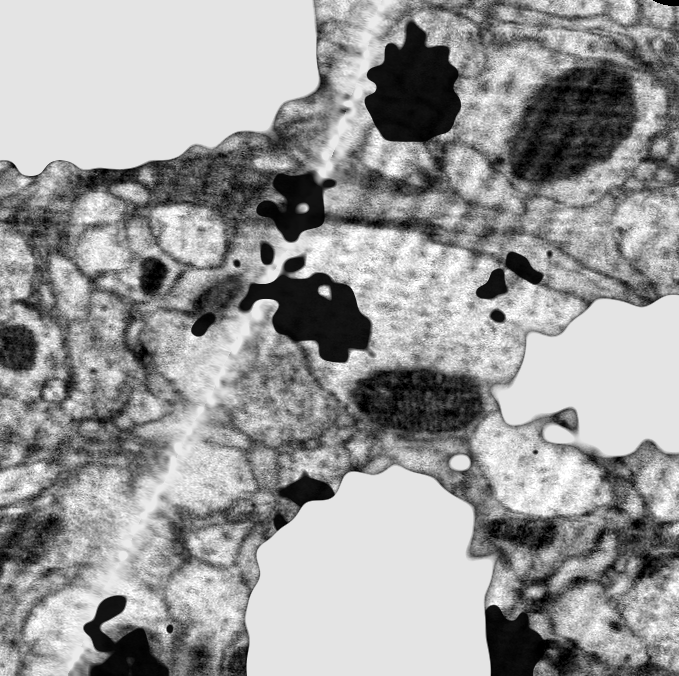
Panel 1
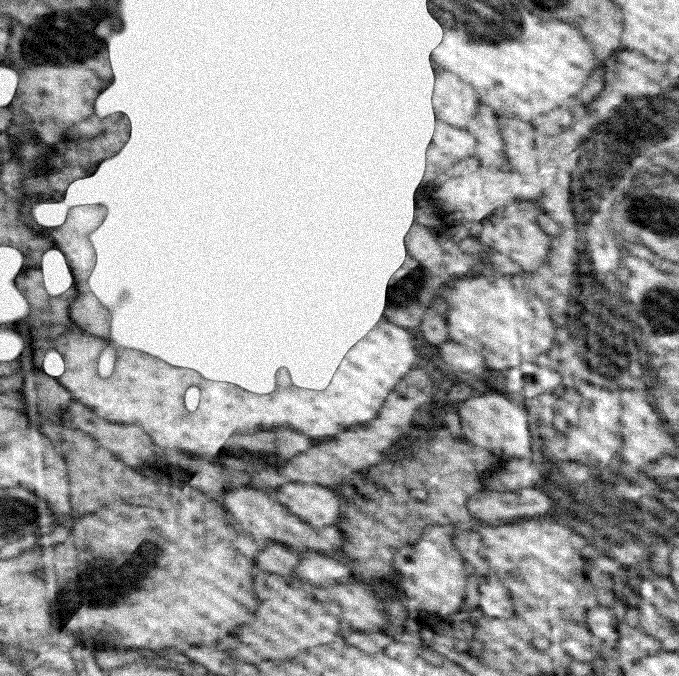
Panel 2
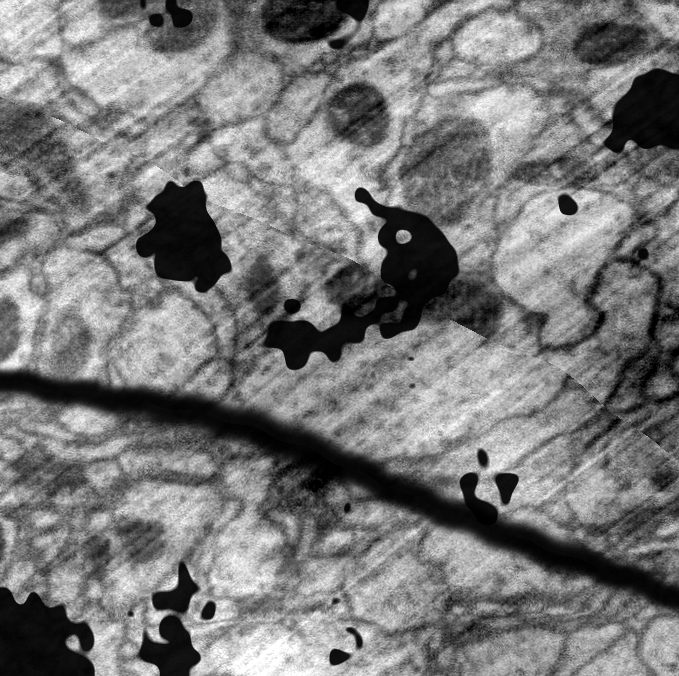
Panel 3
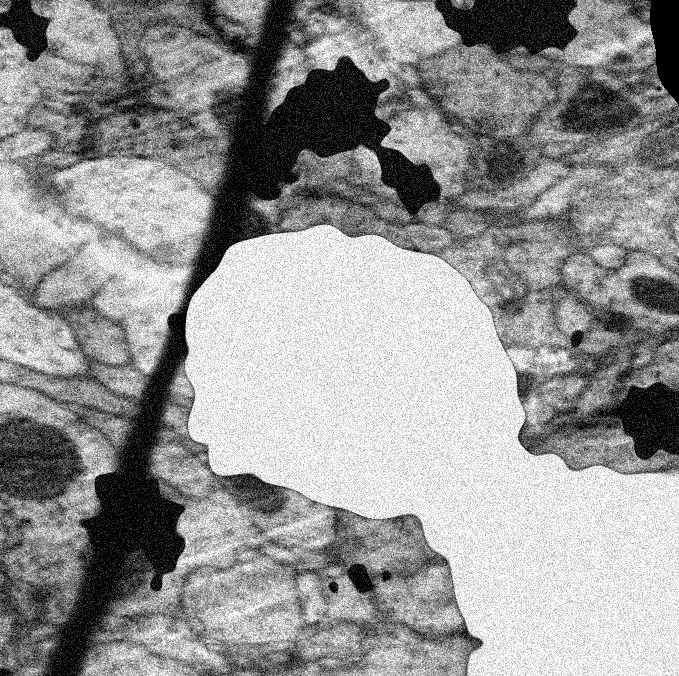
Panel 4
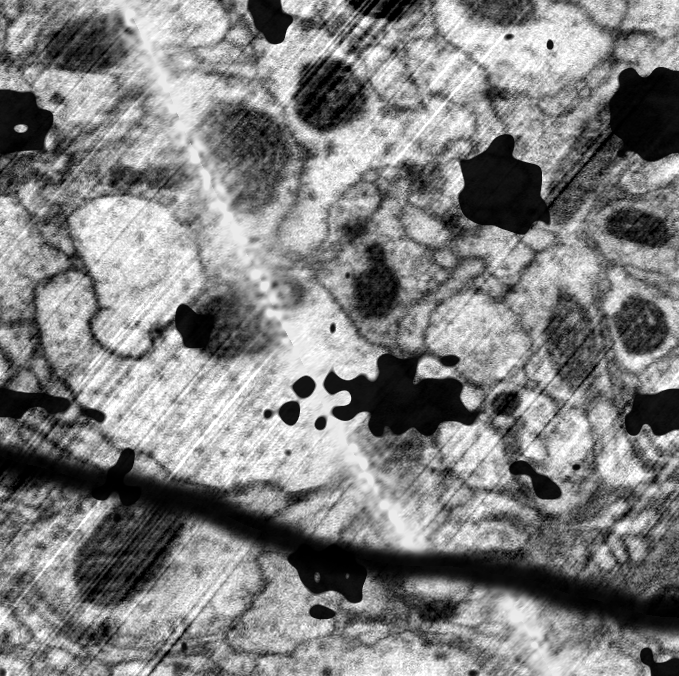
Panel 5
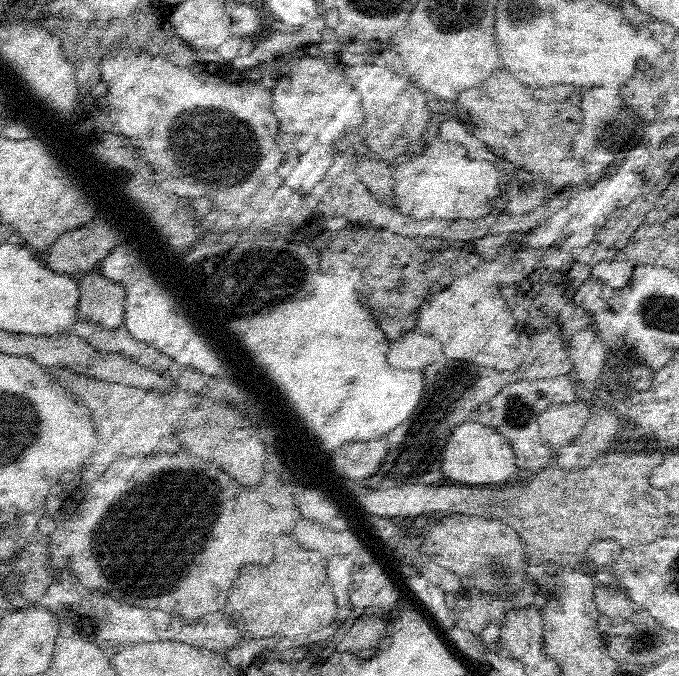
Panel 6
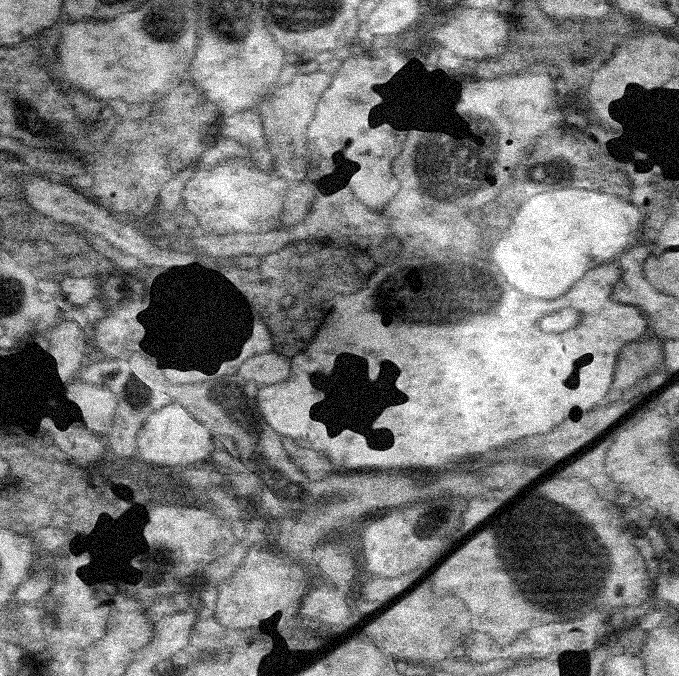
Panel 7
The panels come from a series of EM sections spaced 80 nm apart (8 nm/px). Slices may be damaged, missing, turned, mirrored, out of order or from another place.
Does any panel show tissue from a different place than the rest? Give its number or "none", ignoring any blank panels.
none

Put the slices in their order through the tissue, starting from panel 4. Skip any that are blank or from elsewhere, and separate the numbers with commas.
4, 6, 7, 1, 3, 5, 2

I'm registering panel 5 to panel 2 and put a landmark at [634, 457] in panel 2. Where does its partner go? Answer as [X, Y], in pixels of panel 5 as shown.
[605, 493]

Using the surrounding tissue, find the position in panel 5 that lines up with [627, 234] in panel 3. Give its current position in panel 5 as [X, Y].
[72, 239]

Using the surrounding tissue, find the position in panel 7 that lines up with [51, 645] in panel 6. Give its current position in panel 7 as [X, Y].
[642, 655]

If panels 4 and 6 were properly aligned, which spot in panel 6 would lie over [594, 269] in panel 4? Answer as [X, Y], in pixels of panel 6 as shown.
[611, 287]

